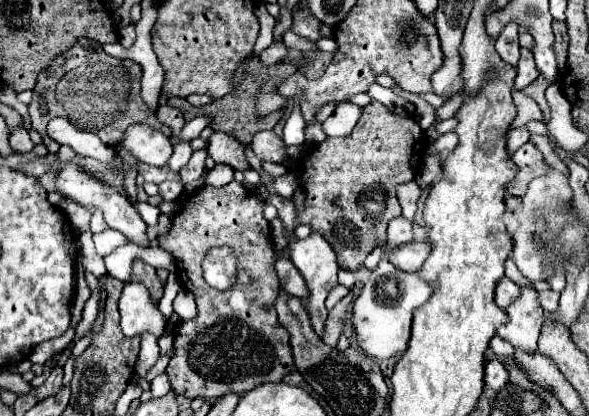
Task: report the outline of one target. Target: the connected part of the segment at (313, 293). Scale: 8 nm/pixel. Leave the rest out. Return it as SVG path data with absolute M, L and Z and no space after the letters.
M311 233L305 241L299 241L295 239L291 245L289 245L289 259L295 263L295 267L299 269L299 273L303 275L305 283L307 283L307 289L309 289L309 297L307 297L307 313L311 317L311 325L315 329L315 333L321 333L323 331L323 325L325 325L325 319L327 319L327 309L325 309L325 299L329 295L329 291L337 285L337 271L339 271L339 265L337 265L337 257L335 257L335 251L331 249L331 245L319 237L317 233Z

